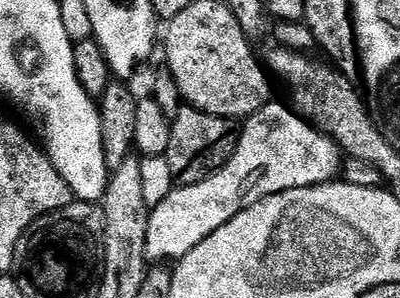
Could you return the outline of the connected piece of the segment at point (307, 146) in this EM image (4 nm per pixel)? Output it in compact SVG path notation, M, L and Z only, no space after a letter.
M272 100L246 119L244 126L247 127L242 127L237 148L221 169L200 182L176 185L164 199L150 207L147 256L152 263L163 264L168 261L166 258L178 260L185 257L189 252L193 252L193 248L197 248L197 244L201 244L201 240L205 240L205 236L213 236L213 232L217 232L221 224L229 224L229 220L233 220L237 212L253 208L253 204L265 200L265 196L273 196L277 192L289 192L289 188L307 188L325 184L338 175L335 174L338 170L340 173L341 151L338 143L308 122L286 101L284 102Z

